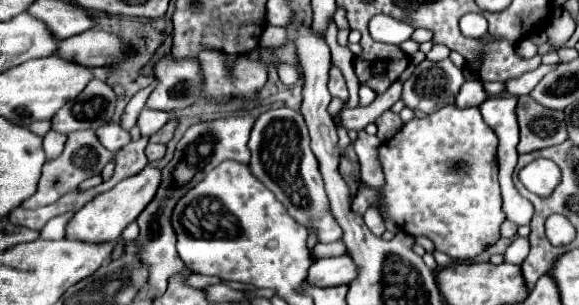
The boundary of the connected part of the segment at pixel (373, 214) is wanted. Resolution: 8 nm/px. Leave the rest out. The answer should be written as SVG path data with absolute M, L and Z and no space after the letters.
M374 206L370 207L365 214L363 215L363 219L367 227L370 229L372 233L377 236L382 236L385 232L385 222L378 212L378 209Z

